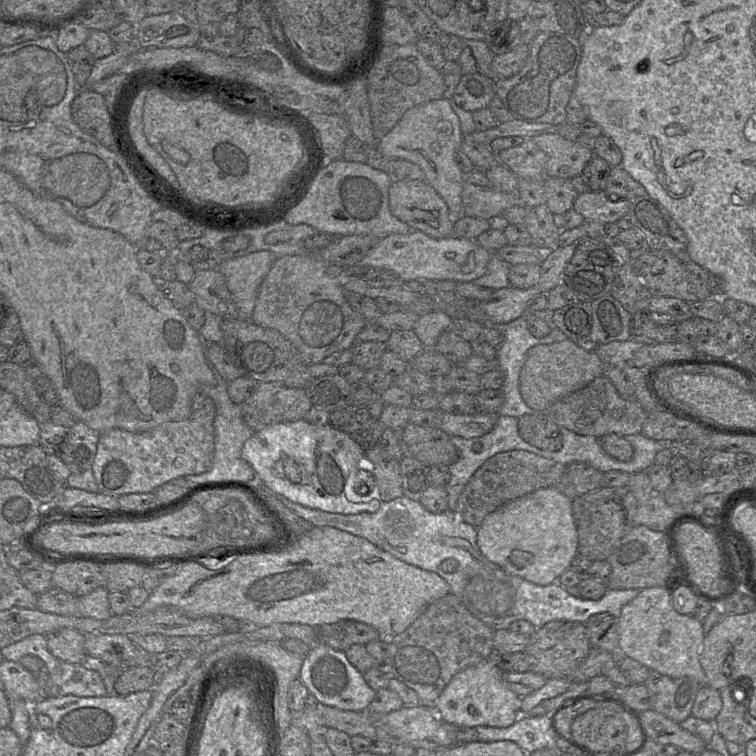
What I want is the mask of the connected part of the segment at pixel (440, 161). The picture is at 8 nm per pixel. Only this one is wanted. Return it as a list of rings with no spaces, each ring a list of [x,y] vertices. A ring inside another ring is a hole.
[[[441,98],[407,110],[392,130],[377,142],[377,149],[388,159],[405,159],[417,164],[425,174],[425,181],[447,204],[455,223],[463,216],[464,174],[455,160],[463,137],[460,120],[453,111],[450,100]]]

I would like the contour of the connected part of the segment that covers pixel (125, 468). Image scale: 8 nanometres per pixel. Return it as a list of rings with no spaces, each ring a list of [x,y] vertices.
[[[197,393],[192,400],[190,415],[185,420],[164,422],[145,432],[113,428],[100,433],[96,456],[92,464],[99,492],[114,497],[131,493],[153,493],[156,488],[173,479],[207,472],[212,466],[214,454],[214,417],[213,400],[205,393]]]

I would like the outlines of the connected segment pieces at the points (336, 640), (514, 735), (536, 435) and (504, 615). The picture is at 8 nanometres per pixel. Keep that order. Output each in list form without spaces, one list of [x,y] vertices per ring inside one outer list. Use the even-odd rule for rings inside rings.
[[[339,621],[313,628],[316,629],[316,644],[323,644],[339,651],[382,639],[376,628],[358,621]]]
[[[521,714],[508,727],[477,726],[475,730],[476,741],[509,740],[516,743],[527,754],[543,748],[556,747],[557,737],[550,725],[548,715],[530,716]]]
[[[531,413],[520,416],[518,433],[528,444],[543,451],[558,451],[563,445],[560,427],[547,413]]]
[[[268,489],[268,490],[271,493],[273,493],[274,495],[276,495],[278,497],[278,500],[281,501],[281,503],[285,507],[290,509],[293,513],[295,513],[296,515],[298,515],[302,519],[304,519],[304,520],[308,521],[309,523],[311,523],[314,527],[333,527],[333,528],[337,528],[339,530],[351,533],[351,534],[353,534],[355,536],[359,536],[359,537],[365,538],[369,542],[373,543],[374,545],[376,545],[380,549],[382,549],[382,550],[384,550],[386,552],[389,552],[390,554],[392,554],[394,557],[398,558],[401,561],[404,561],[404,562],[406,562],[406,563],[408,563],[410,565],[416,566],[416,567],[418,567],[418,568],[420,568],[422,570],[426,570],[426,571],[431,571],[431,572],[437,573],[441,578],[443,578],[449,584],[449,586],[450,586],[450,593],[454,594],[461,601],[461,603],[468,609],[468,611],[472,615],[474,615],[476,618],[478,618],[479,620],[484,622],[486,625],[488,625],[489,627],[494,629],[494,631],[495,630],[499,630],[499,629],[508,629],[509,625],[512,622],[516,621],[516,620],[527,620],[527,621],[529,621],[535,627],[535,629],[538,629],[538,628],[544,626],[546,623],[548,623],[550,621],[554,621],[554,620],[573,621],[573,622],[586,623],[587,620],[591,616],[593,616],[595,614],[598,614],[598,613],[609,613],[613,617],[618,618],[620,613],[621,613],[621,610],[622,610],[623,606],[626,605],[627,603],[629,603],[630,601],[632,601],[639,594],[639,592],[641,591],[641,590],[635,590],[635,589],[613,589],[613,588],[608,588],[606,593],[600,599],[598,599],[598,600],[590,600],[590,599],[584,599],[584,598],[581,598],[580,596],[574,596],[574,595],[570,594],[567,591],[567,589],[565,587],[563,587],[557,581],[554,582],[554,583],[551,583],[549,585],[537,585],[537,584],[531,583],[531,582],[529,582],[529,581],[519,577],[519,576],[509,574],[508,572],[503,570],[498,565],[490,562],[481,553],[481,551],[480,551],[480,549],[479,549],[479,547],[477,545],[477,527],[471,526],[470,524],[465,522],[463,519],[461,519],[456,511],[447,510],[447,511],[442,512],[442,513],[432,513],[432,512],[428,511],[427,509],[425,509],[419,501],[414,501],[414,500],[412,500],[412,499],[410,499],[410,498],[404,496],[404,495],[401,496],[401,497],[398,497],[396,499],[393,499],[391,501],[388,501],[388,502],[382,502],[381,506],[379,507],[379,509],[375,513],[363,512],[363,513],[359,513],[359,514],[343,515],[343,514],[329,513],[329,512],[324,512],[324,511],[317,510],[317,509],[312,509],[312,508],[304,507],[304,506],[302,506],[300,504],[294,503],[294,502],[288,500],[287,498],[283,497],[282,495],[279,495],[279,494],[275,493],[271,489]],[[450,558],[455,559],[457,561],[457,563],[458,563],[458,566],[457,566],[457,569],[454,572],[447,573],[447,572],[444,572],[441,569],[441,565],[442,565],[444,560],[450,559]]]

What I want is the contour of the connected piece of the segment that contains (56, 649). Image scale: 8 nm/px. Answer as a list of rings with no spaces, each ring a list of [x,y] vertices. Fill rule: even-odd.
[[[62,628],[46,635],[47,647],[56,658],[72,663],[87,662],[86,635],[72,628]]]

